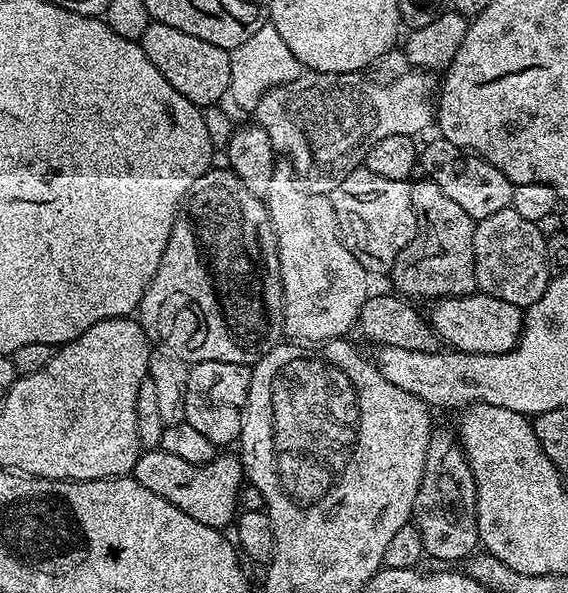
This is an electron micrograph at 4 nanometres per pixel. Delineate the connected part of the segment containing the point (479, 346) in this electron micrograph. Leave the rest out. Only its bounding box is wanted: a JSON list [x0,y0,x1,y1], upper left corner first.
[427,291,523,353]

